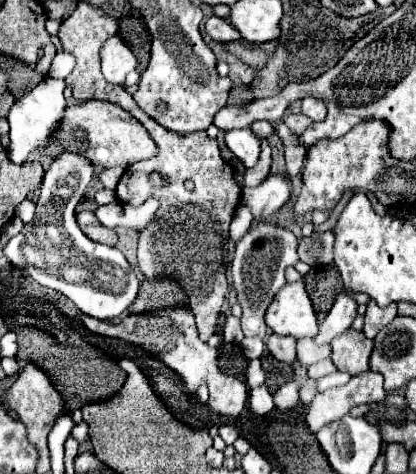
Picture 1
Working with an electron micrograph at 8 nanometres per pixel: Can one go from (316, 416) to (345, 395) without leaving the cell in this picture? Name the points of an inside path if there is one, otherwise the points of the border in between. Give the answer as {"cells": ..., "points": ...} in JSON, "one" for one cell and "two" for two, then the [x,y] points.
{"cells":"one","points":[[330,404]]}

